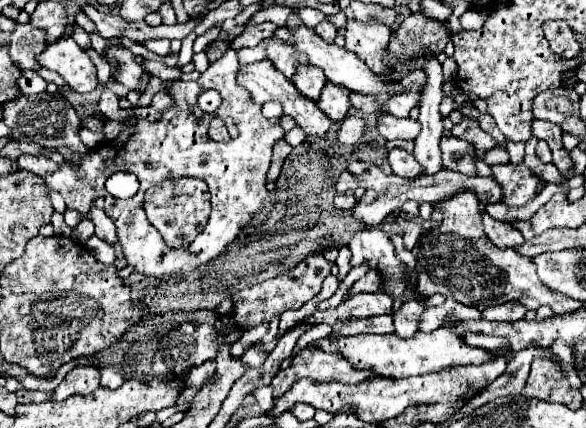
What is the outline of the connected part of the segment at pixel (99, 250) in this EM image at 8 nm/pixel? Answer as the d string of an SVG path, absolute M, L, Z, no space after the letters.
M92 236L90 238L90 242L86 242L86 249L89 252L94 254L94 258L96 260L100 260L102 264L114 264L116 262L116 250L114 250L114 246L110 246L108 242L104 242L104 240L100 240L100 238L96 238L96 236Z

